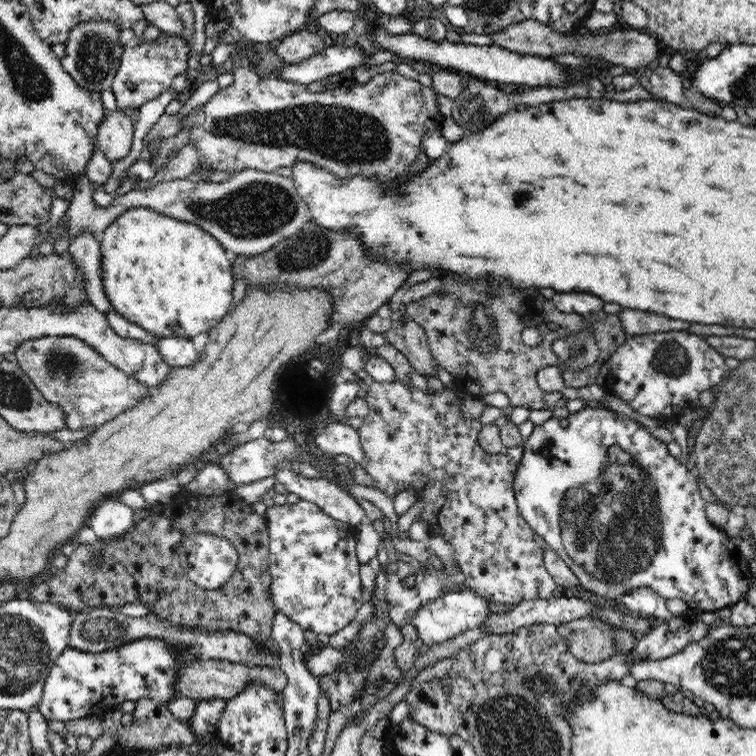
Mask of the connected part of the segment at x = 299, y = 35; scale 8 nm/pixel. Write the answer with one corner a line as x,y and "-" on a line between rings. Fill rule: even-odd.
300,30
286,35
275,51
286,64
298,64
298,62
304,62
316,54
323,53
327,45
326,42
327,40
318,34

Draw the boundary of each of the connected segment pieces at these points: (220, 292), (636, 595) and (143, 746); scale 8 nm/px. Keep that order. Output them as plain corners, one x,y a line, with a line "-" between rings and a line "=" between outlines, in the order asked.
146,207
130,208
106,227
100,240
100,277
117,314
154,336
191,339
218,325
232,304
232,256
203,228
=
646,588
632,590
619,600
631,614
637,614
644,618
658,618
658,621
668,620
674,616
666,609
666,601
654,590
=
149,698
136,700
133,715
135,721
131,725
120,728
117,740
119,745
128,746
131,750
147,752
159,744
191,745
195,742
188,723
172,716
168,707
156,700

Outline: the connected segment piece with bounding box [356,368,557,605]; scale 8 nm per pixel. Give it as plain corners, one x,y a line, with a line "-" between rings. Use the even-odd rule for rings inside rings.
362,368
356,376
361,379
366,391
369,413
363,418
358,432
364,451
361,466
376,482
375,488
392,499
398,492
406,490
422,502
424,508
416,521
428,524
436,535
444,537
454,549
454,564
466,577
467,589
492,603
517,605
532,599
554,597
557,583
548,573
544,563
544,552
549,545
520,515
514,498
514,476
517,462
508,453
490,454
480,447
481,419
466,419
462,415
464,399
458,396
453,385
441,392
420,390
402,381
378,382

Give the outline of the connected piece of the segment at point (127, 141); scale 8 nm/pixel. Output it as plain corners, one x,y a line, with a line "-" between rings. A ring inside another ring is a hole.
120,111
109,112
98,126
97,147
112,163
128,156
132,146
134,122

